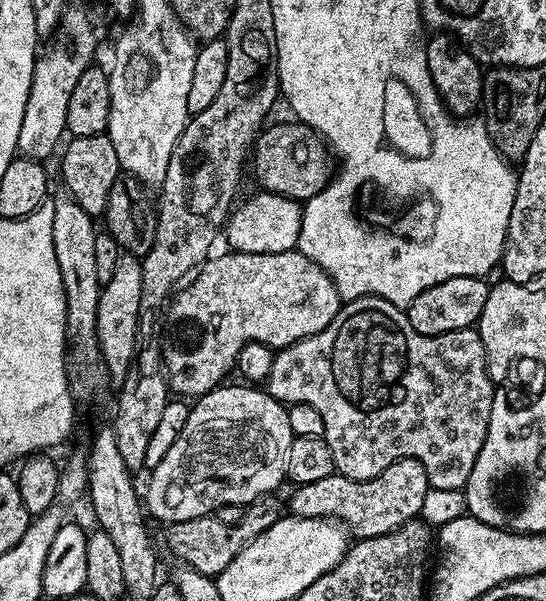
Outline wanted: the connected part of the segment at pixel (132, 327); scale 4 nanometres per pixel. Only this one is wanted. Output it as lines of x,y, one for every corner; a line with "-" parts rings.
121,254
113,270
113,278
105,282
99,290
97,302
97,342
107,367
107,375
112,385
122,384
125,374
135,356
135,340
139,337
139,311
141,310
141,270
140,257

